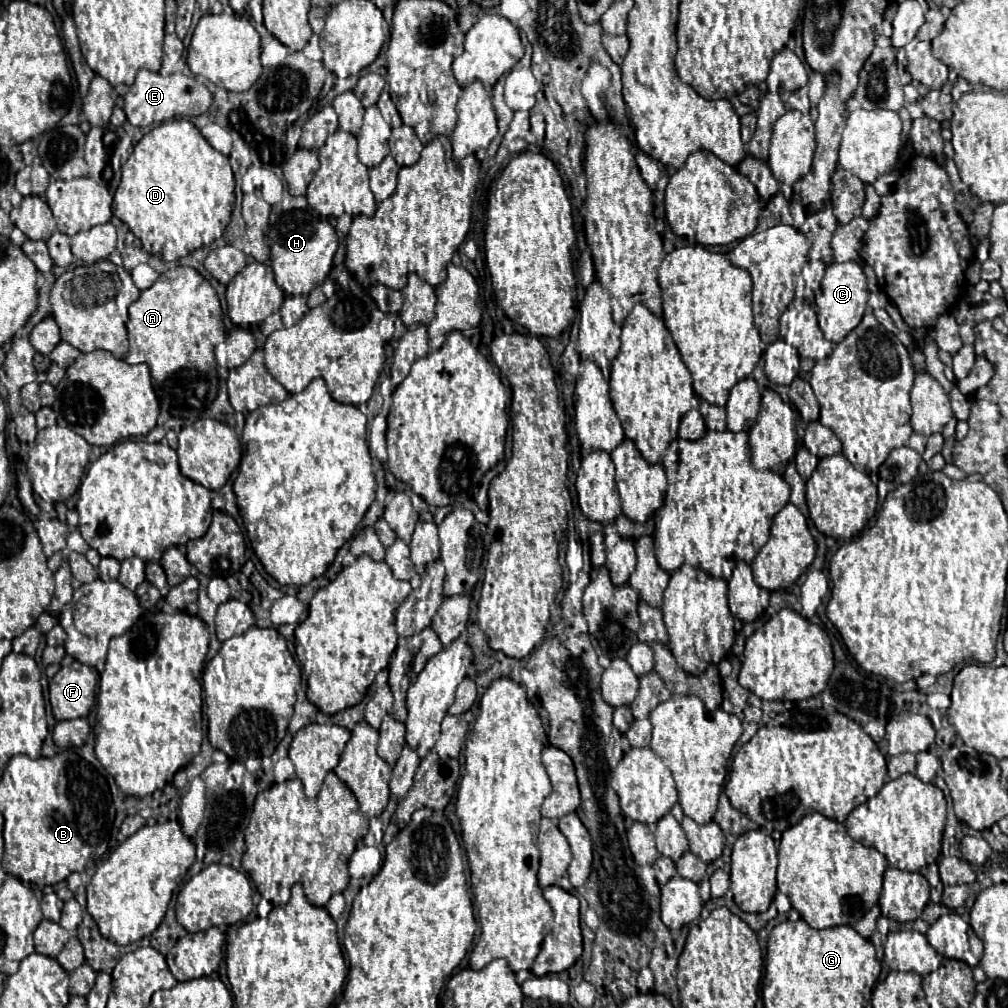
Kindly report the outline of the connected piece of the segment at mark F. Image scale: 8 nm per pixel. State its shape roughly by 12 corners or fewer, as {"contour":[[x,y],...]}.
{"contour":[[69,665],[49,681],[53,717],[81,719],[95,705],[97,671]]}

